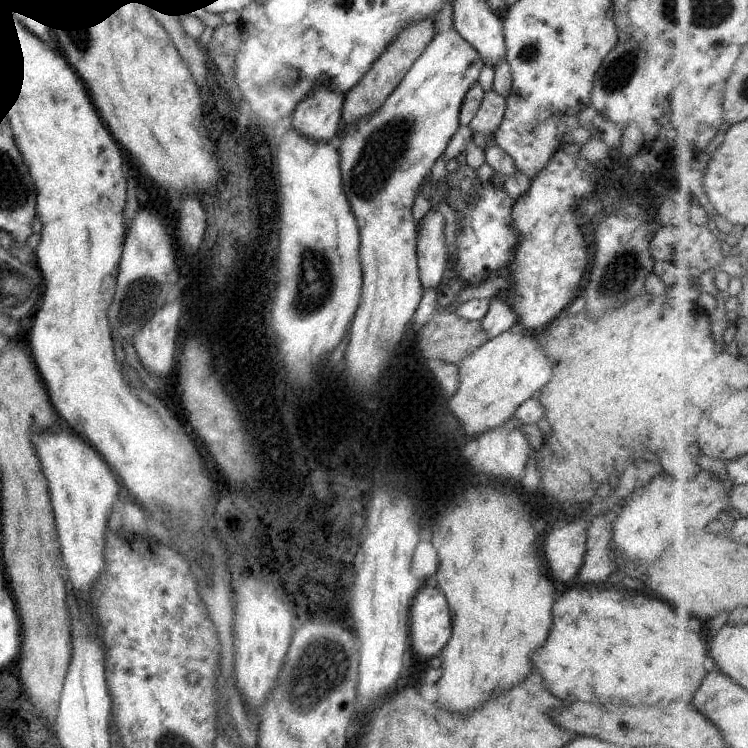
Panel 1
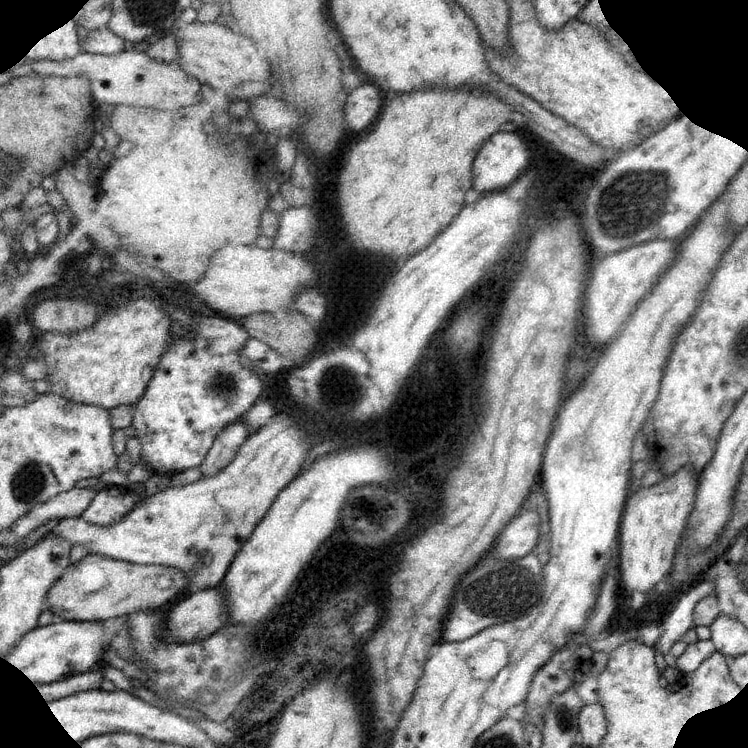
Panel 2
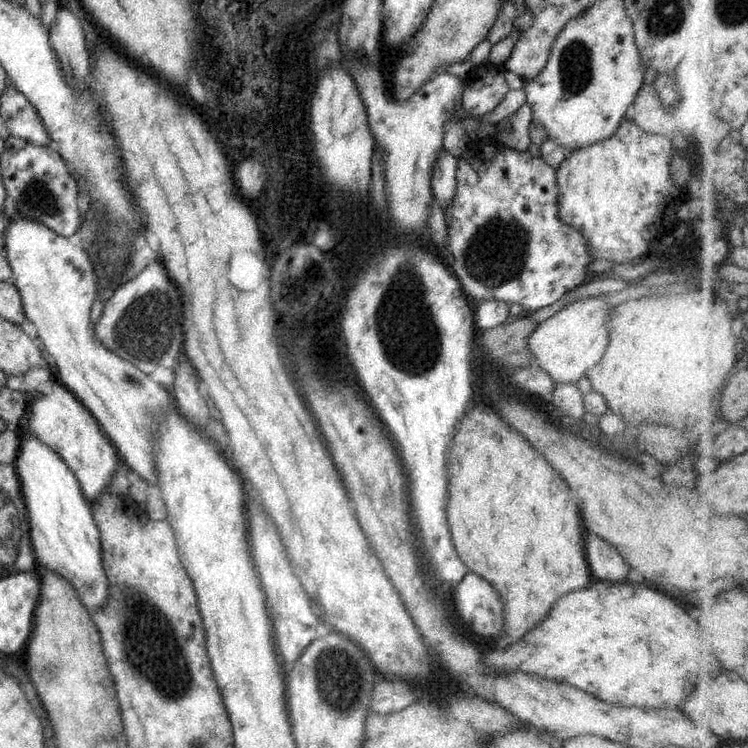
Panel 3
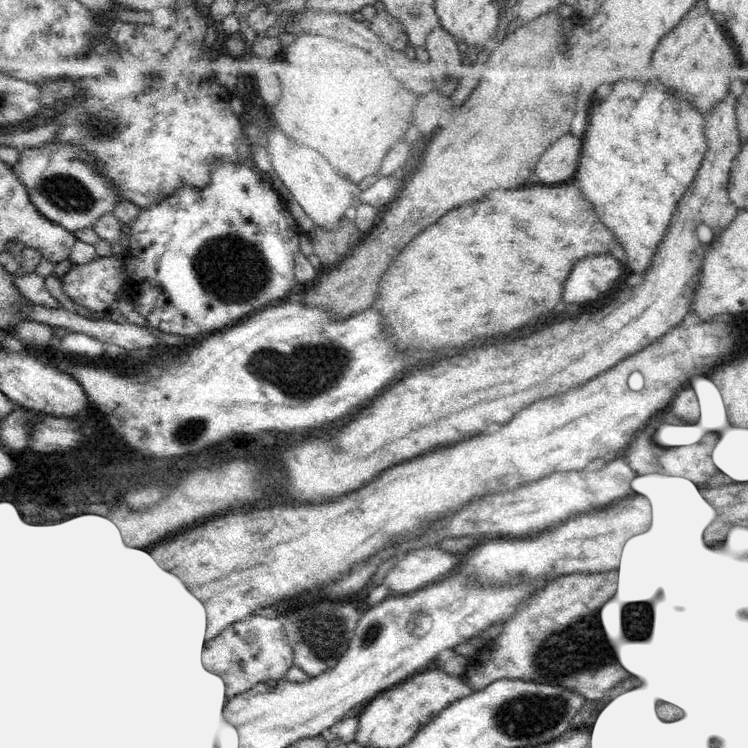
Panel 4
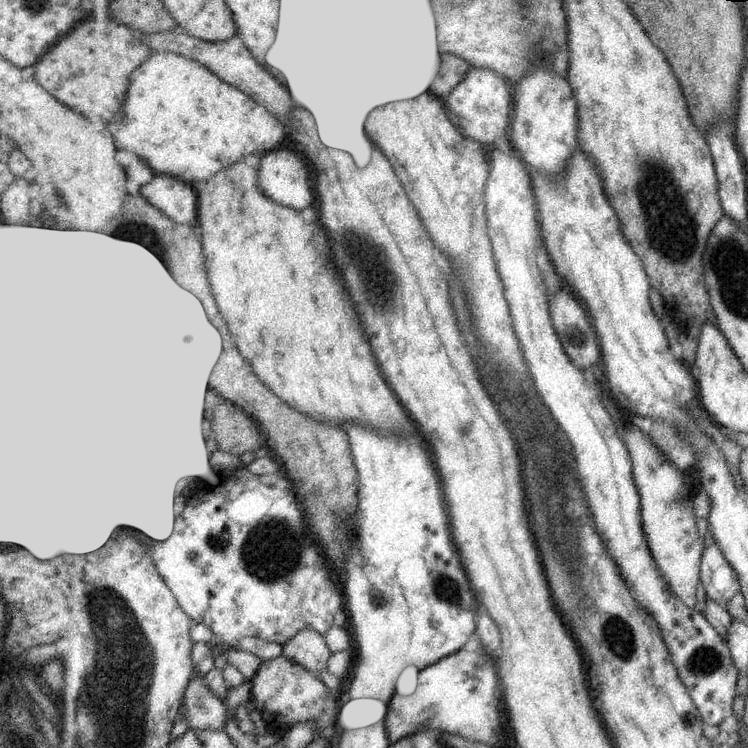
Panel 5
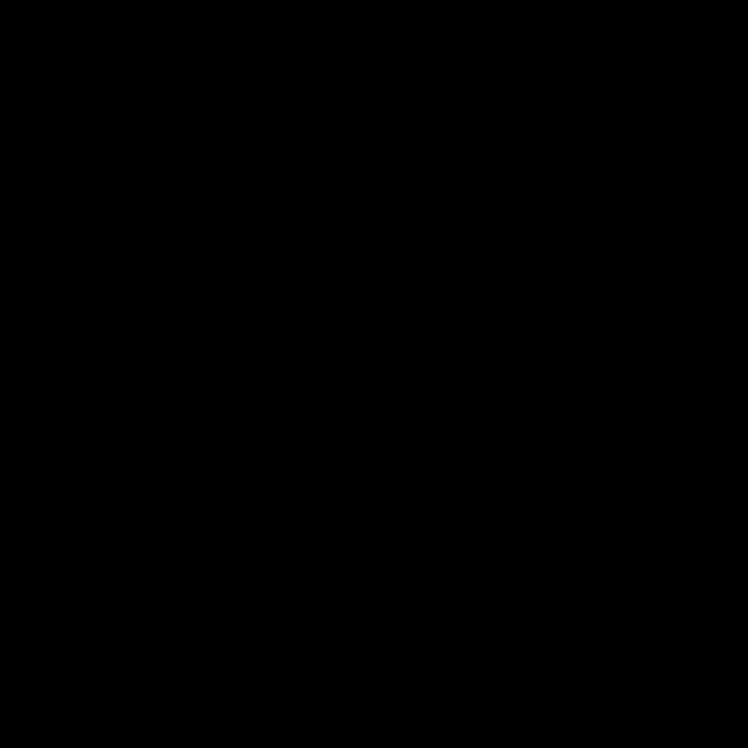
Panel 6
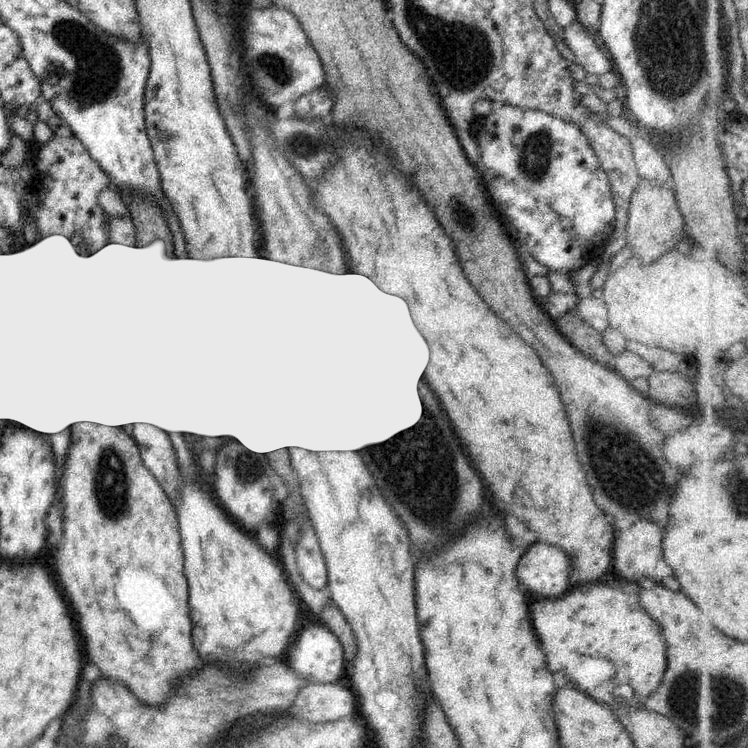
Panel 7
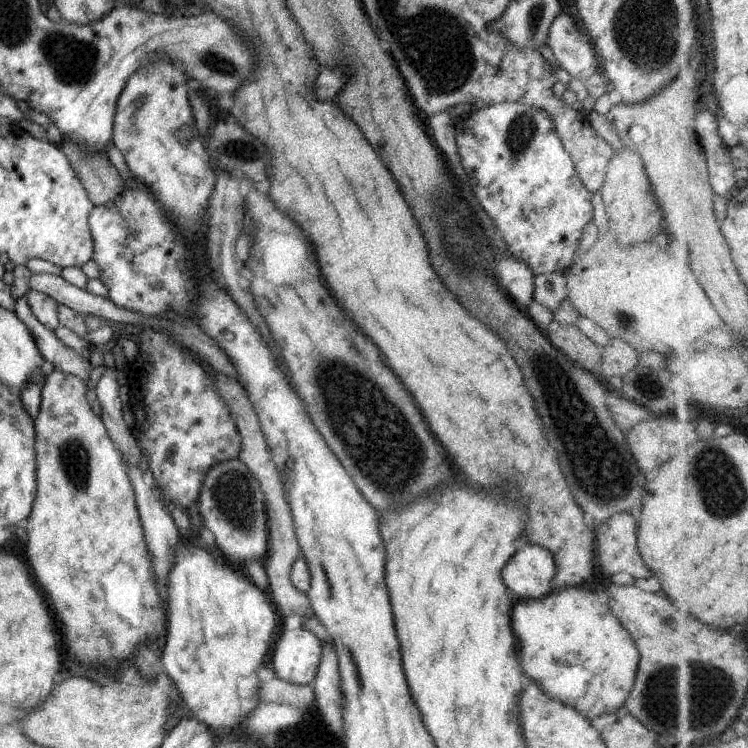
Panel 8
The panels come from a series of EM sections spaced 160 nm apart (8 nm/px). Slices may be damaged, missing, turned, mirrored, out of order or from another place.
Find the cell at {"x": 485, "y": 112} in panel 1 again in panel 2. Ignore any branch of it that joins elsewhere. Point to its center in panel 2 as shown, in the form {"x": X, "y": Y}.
{"x": 73, "y": 504}

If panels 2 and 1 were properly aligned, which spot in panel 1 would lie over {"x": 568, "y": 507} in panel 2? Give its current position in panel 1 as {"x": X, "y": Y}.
{"x": 143, "y": 419}

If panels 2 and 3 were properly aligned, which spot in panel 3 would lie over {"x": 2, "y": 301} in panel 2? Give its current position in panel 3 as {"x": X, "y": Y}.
{"x": 712, "y": 168}

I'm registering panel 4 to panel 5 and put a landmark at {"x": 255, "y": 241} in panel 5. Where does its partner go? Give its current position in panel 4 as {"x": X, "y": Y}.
{"x": 522, "y": 236}

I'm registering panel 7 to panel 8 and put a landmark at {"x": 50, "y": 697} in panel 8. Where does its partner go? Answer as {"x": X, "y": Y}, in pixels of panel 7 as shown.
{"x": 73, "y": 690}

